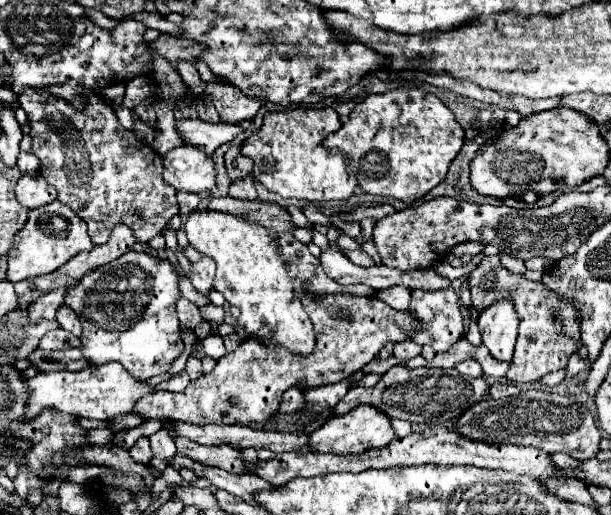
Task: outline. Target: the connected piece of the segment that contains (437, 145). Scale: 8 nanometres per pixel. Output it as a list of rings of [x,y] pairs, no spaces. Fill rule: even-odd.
[[[396,88],[384,94],[372,94],[358,102],[354,110],[350,112],[350,118],[338,132],[332,132],[326,136],[324,146],[326,148],[338,148],[346,154],[346,162],[350,170],[358,178],[358,186],[366,194],[376,196],[390,196],[398,198],[406,204],[412,204],[414,200],[420,200],[426,196],[434,186],[438,186],[448,172],[450,162],[456,158],[464,144],[464,130],[456,122],[450,108],[434,94],[428,94],[420,88]]]

